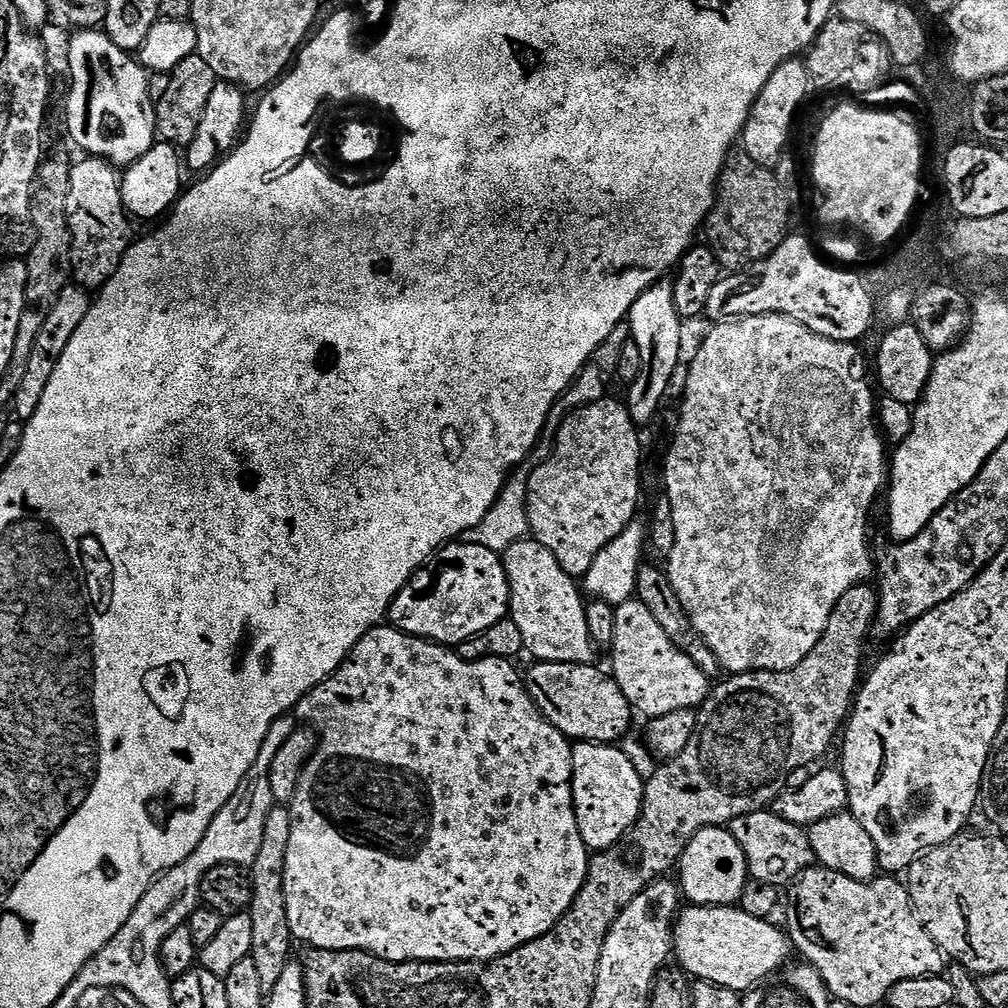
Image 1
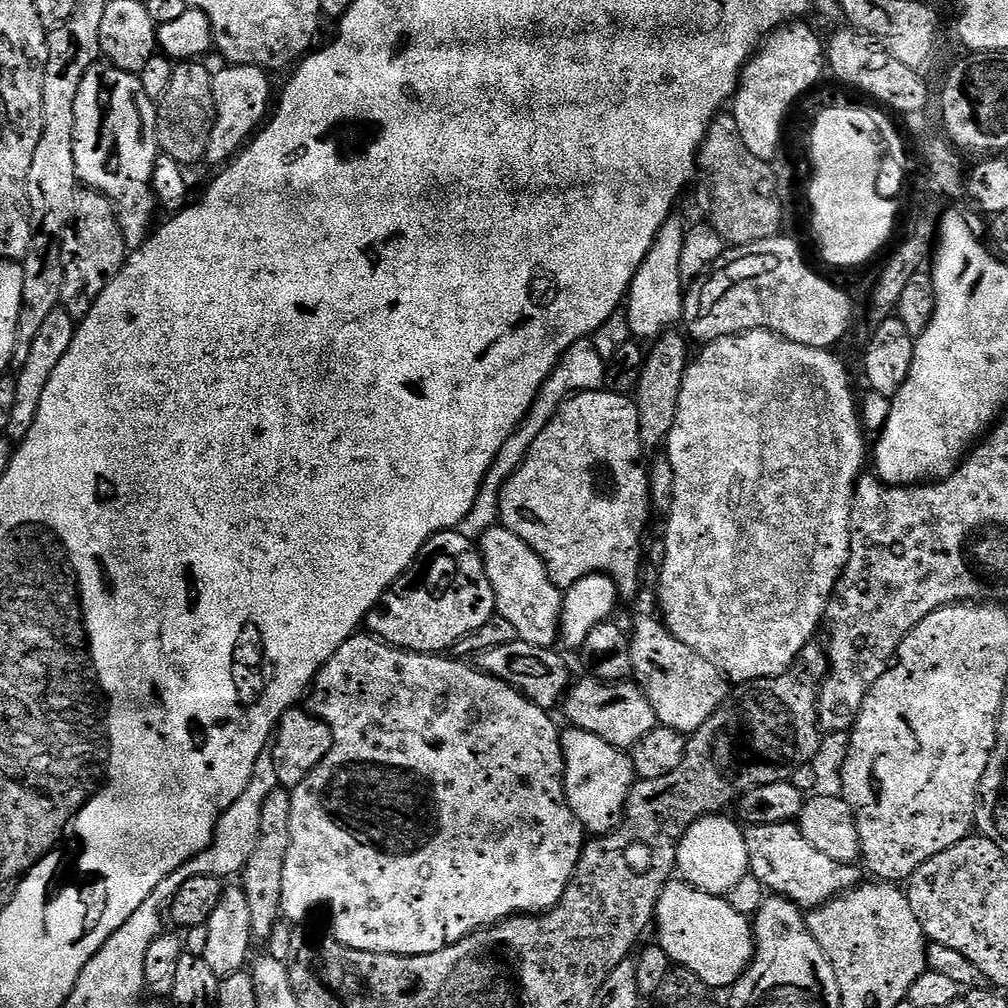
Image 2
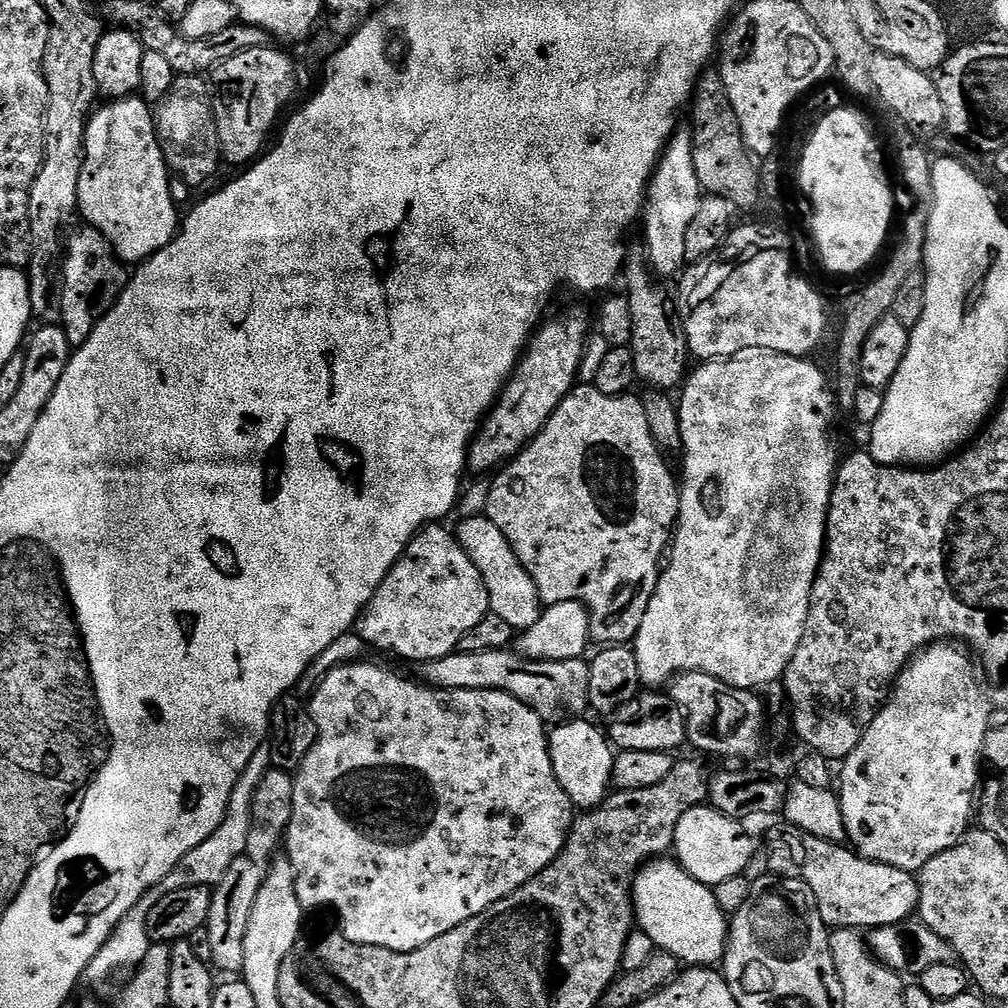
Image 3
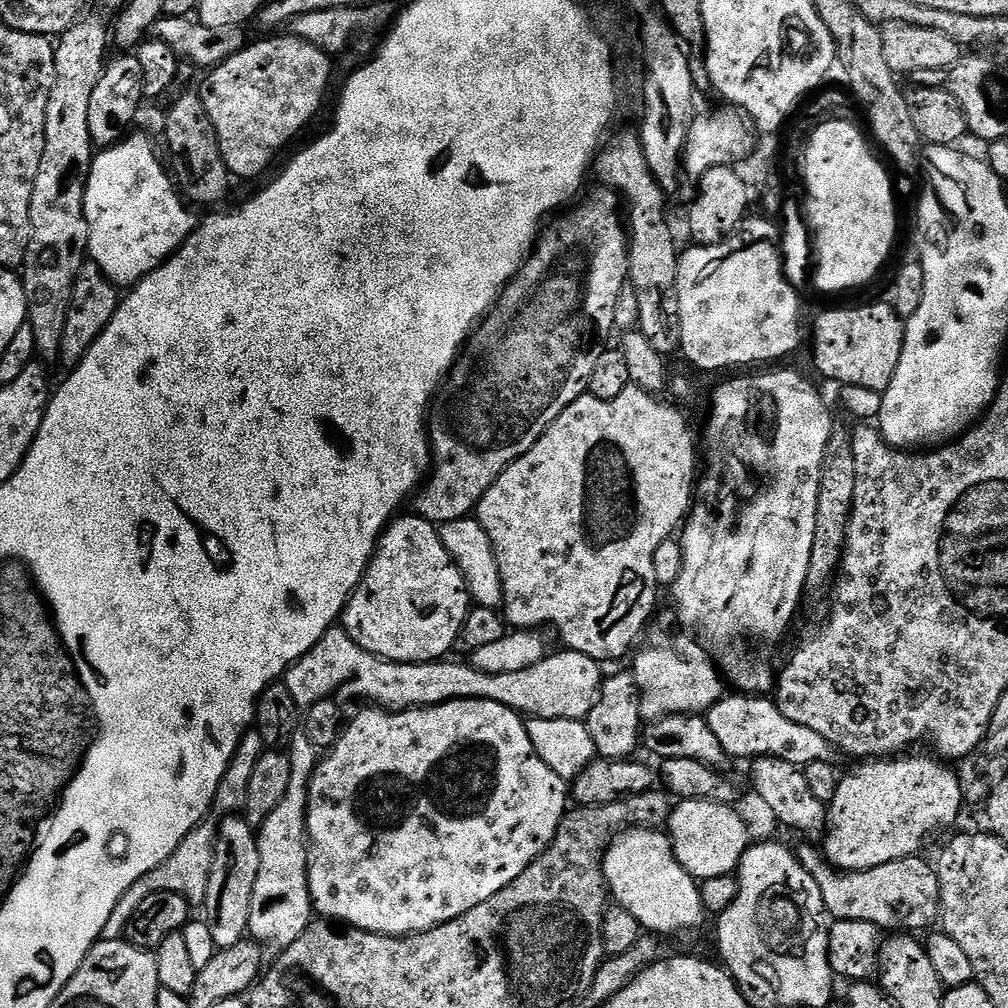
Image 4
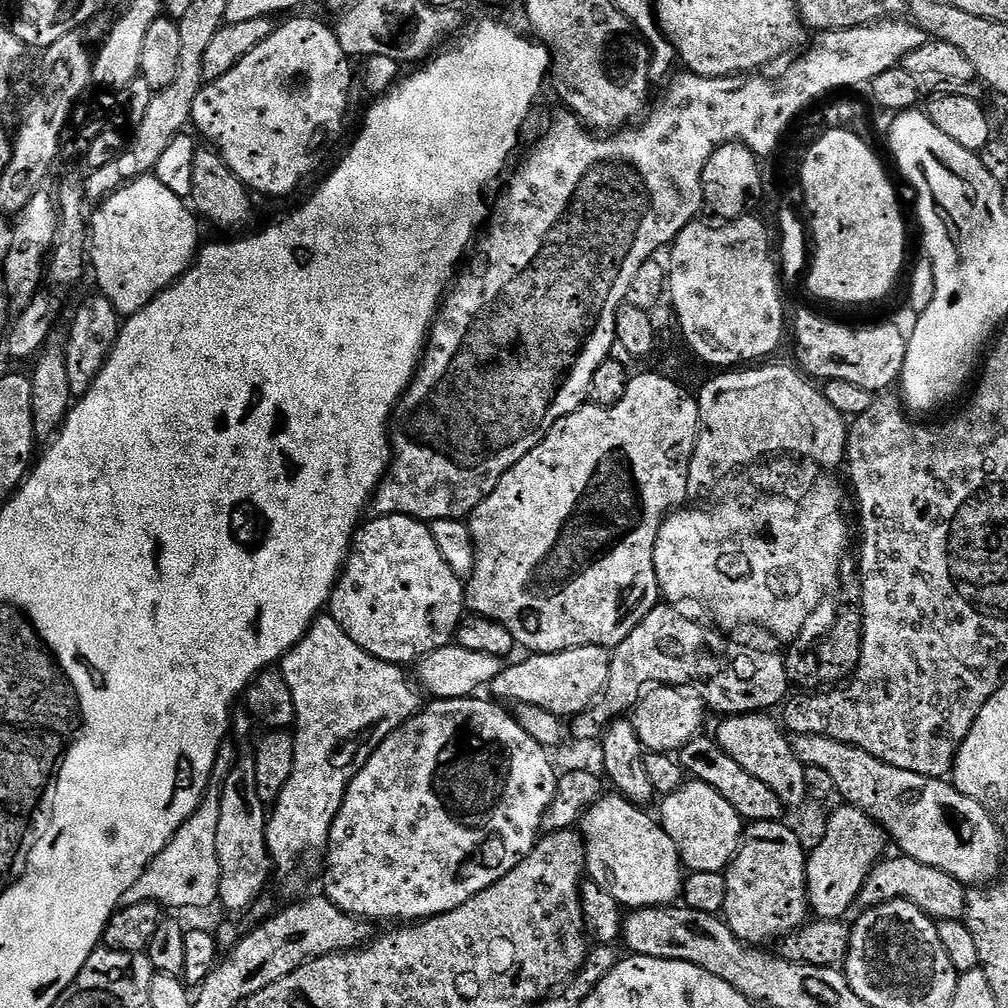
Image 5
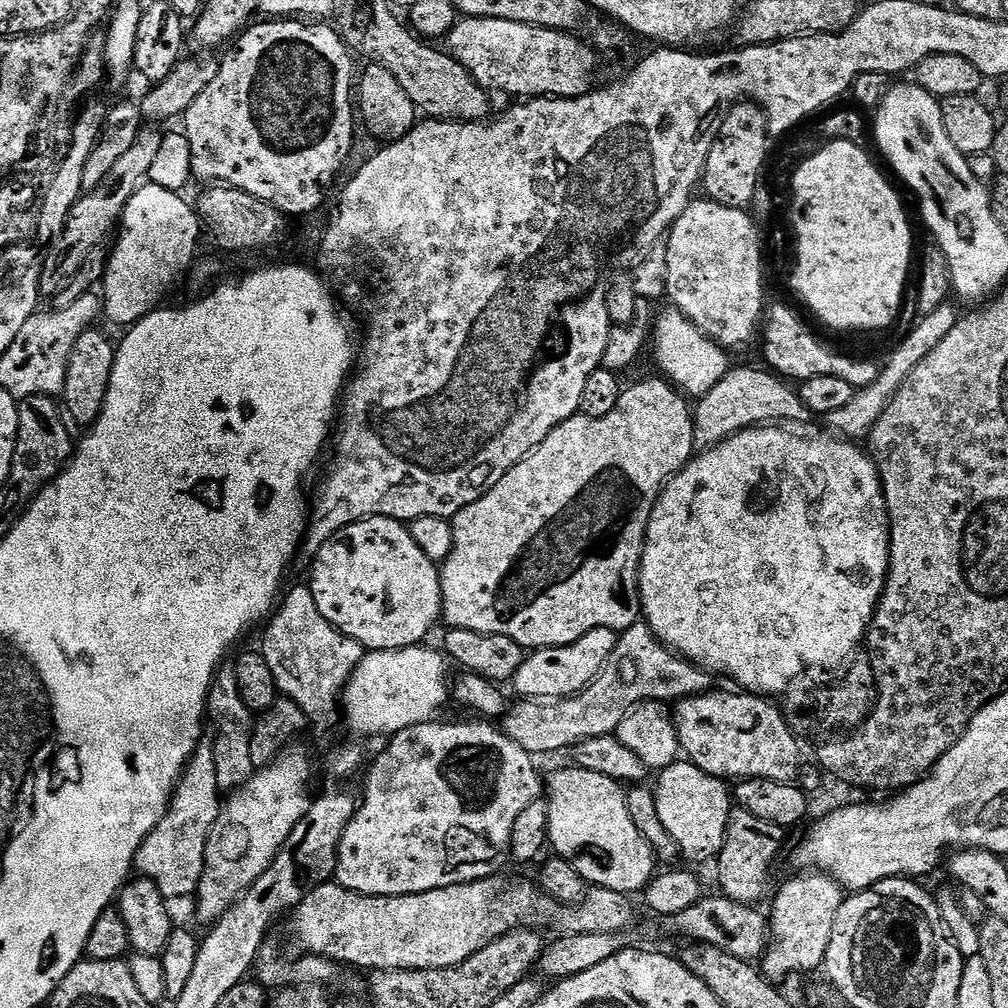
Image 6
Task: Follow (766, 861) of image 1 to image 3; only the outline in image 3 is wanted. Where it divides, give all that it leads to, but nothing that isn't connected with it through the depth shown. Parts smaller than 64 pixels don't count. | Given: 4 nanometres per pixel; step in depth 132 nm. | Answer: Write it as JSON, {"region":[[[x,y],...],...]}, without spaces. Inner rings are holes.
{"region":[[[780,822],[777,828],[772,828],[768,832],[768,864],[775,875],[782,876],[786,880],[800,880],[806,886],[810,886],[818,902],[818,914],[822,914],[822,922],[832,930],[837,928],[871,930],[891,924],[901,924],[920,906],[920,886],[913,873],[889,864],[865,860],[851,847],[814,838],[814,834],[806,834],[787,822]]]}

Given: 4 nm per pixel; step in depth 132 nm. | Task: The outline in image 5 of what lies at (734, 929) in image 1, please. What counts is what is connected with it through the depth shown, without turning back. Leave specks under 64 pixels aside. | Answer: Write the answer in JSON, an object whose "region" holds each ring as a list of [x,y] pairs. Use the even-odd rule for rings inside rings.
{"region":[[[605,794],[584,813],[578,825],[584,838],[583,867],[587,875],[628,910],[668,906],[682,892],[680,851],[659,819],[651,820],[644,811],[619,794]]]}

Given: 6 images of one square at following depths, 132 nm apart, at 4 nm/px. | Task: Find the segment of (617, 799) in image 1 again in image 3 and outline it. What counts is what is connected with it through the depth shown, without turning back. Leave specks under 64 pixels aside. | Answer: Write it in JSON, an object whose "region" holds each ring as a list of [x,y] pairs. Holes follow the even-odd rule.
{"region":[[[577,718],[555,725],[548,733],[548,749],[554,774],[562,790],[566,790],[573,805],[580,810],[598,807],[610,792],[614,748],[609,737],[601,729],[600,732],[588,718]]]}

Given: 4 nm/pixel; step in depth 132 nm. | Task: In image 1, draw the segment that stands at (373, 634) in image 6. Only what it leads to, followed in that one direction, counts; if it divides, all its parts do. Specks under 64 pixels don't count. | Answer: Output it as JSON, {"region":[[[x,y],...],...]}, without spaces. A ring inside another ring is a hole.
{"region":[[[449,542],[412,574],[407,586],[392,600],[386,620],[407,636],[458,646],[505,619],[509,612],[508,579],[501,553],[477,544]]]}

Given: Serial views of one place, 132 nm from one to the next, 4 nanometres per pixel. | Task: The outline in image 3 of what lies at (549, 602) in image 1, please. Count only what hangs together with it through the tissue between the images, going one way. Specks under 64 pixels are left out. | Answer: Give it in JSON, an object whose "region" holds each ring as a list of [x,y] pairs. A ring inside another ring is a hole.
{"region":[[[487,514],[460,520],[457,525],[457,528],[454,528],[456,541],[460,543],[462,550],[466,550],[470,562],[478,566],[482,582],[486,582],[490,611],[498,614],[498,618],[504,619],[514,630],[534,626],[542,611],[540,595],[534,586],[534,580],[530,578],[530,574],[526,574],[526,566],[518,562],[518,554],[514,554],[506,534],[502,534],[502,530],[498,530],[498,526],[490,522]]]}

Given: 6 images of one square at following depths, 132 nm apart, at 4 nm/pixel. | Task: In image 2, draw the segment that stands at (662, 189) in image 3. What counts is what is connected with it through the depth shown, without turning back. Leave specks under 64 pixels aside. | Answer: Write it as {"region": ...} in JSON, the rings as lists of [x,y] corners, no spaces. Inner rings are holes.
{"region":[[[673,214],[664,223],[658,232],[658,238],[654,240],[654,246],[650,248],[650,254],[646,254],[634,282],[628,287],[628,321],[633,337],[640,342],[658,339],[665,332],[675,329],[684,318],[686,281],[682,278],[682,246],[686,224],[678,217],[679,215]]]}

